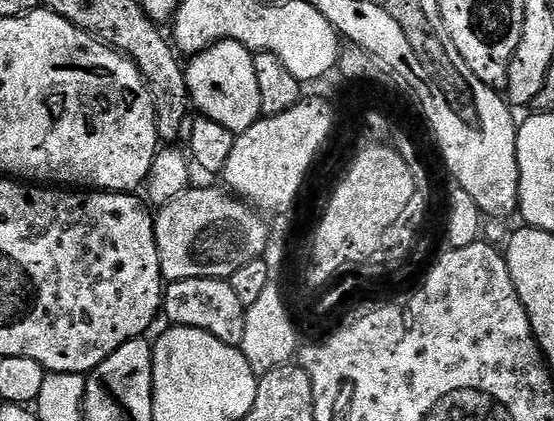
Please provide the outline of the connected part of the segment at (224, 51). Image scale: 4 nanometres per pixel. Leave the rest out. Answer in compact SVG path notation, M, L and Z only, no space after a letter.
M224 39L210 44L205 50L198 52L185 64L186 80L190 90L190 101L198 107L203 116L220 125L224 129L241 133L257 123L262 115L260 101L260 84L257 80L254 55L244 45L234 39Z

